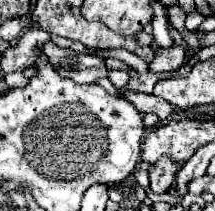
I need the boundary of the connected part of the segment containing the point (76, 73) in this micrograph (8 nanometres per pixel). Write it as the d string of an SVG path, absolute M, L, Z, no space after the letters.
M50 41L44 45L44 53L48 55L48 59L52 59L52 65L60 69L62 77L68 77L76 83L96 83L98 79L108 77L104 57L98 53L76 53L72 49L62 49Z

